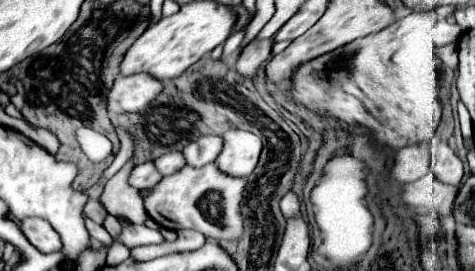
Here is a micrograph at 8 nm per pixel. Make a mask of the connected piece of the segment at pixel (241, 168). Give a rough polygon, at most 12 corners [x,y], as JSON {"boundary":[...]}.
{"boundary":[[226,131],[216,159],[220,171],[248,177],[262,141],[248,131]]}

